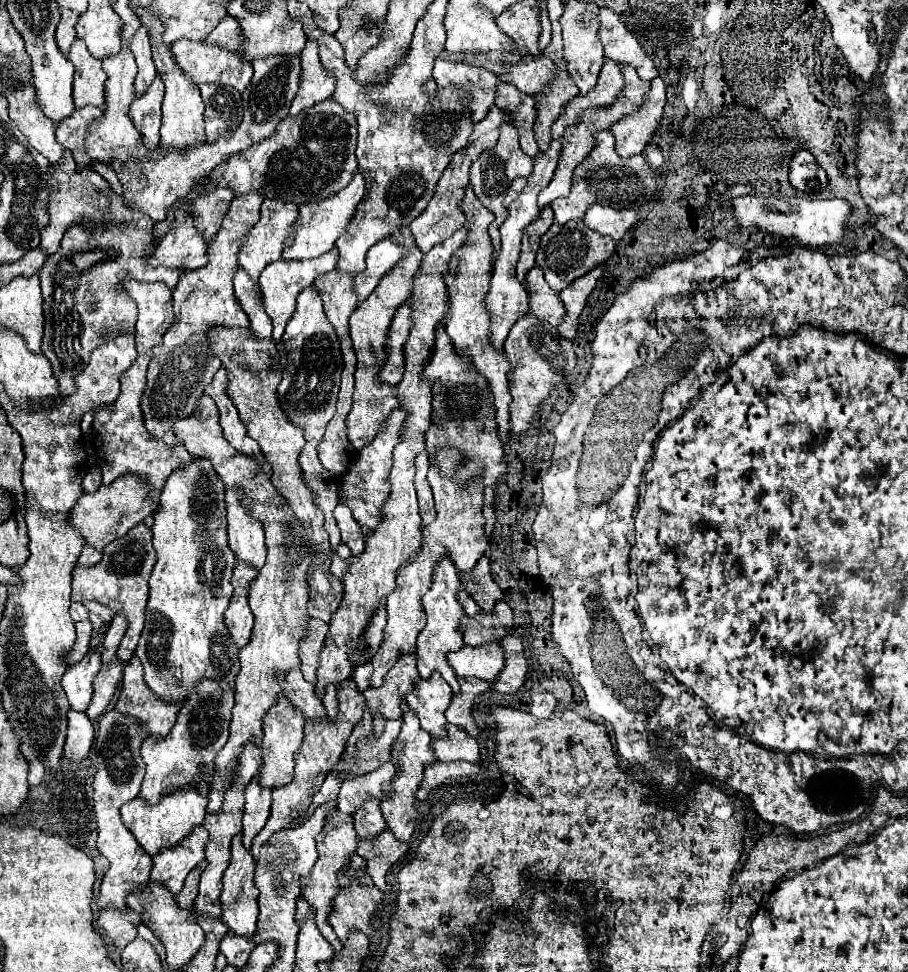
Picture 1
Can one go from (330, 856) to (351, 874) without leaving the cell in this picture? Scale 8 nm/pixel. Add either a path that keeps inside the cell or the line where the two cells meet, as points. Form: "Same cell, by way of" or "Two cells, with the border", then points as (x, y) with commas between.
Two cells, with the border (343, 944), (331, 928), (328, 917), (333, 909), (334, 899), (341, 891), (338, 873), (346, 865), (350, 864), (353, 854), (357, 854)

